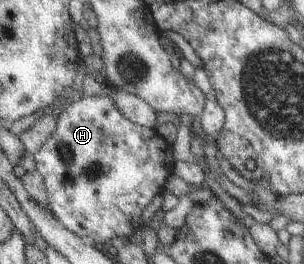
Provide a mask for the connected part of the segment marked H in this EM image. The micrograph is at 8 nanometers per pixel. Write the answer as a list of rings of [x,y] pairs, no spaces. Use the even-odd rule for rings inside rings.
[[[107,92],[94,97],[75,97],[74,101],[69,103],[68,106],[57,117],[56,126],[53,133],[49,136],[49,139],[43,144],[43,147],[34,153],[36,170],[40,173],[44,179],[44,186],[46,189],[46,198],[48,201],[48,209],[50,213],[64,225],[69,231],[75,233],[79,237],[91,237],[94,239],[95,244],[103,244],[108,246],[108,242],[113,237],[131,237],[135,233],[135,230],[140,227],[142,223],[141,213],[143,209],[153,201],[153,197],[157,194],[161,194],[164,191],[164,187],[167,178],[173,174],[175,160],[172,154],[172,144],[167,142],[161,134],[157,132],[157,129],[148,128],[142,125],[137,125],[132,121],[129,121],[111,101],[111,98],[107,95]]]

